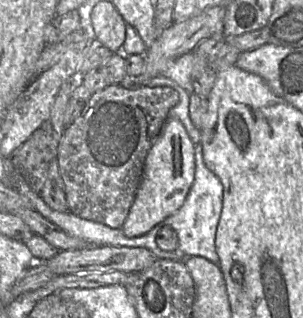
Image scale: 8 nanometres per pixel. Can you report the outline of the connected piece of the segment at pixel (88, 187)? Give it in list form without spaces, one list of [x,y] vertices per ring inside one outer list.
[[[114,84],[91,96],[81,113],[66,127],[58,145],[57,162],[69,212],[114,229],[122,229],[141,182],[147,154],[170,117],[171,109],[178,102],[179,94],[171,87]]]

